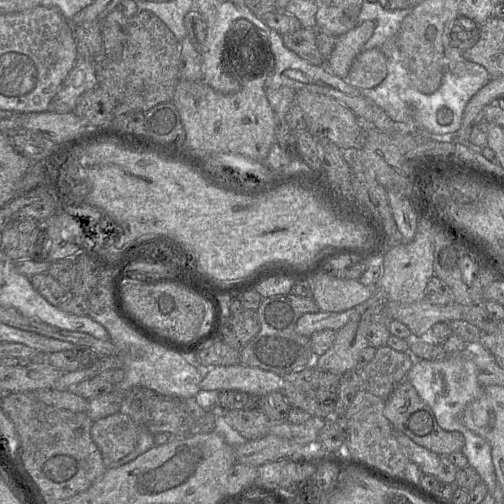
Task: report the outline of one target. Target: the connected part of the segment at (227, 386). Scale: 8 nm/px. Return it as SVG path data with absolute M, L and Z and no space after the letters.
M241 363L204 369L200 390L239 390L264 396L282 390L280 375Z

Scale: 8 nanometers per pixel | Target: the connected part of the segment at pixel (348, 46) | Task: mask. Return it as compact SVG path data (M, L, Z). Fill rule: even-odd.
M364 21L337 37L335 47L326 61L327 69L335 76L346 79L355 58L362 51L363 45L373 32L374 22Z

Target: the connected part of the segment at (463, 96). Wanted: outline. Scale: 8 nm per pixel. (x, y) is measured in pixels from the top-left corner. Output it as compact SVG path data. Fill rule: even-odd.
M450 41L450 46L449 46L449 48L447 48L446 49L446 51L445 51L445 55L446 55L446 57L448 58L448 66L447 66L447 71L445 72L445 74L444 74L444 76L443 76L443 78L442 78L442 82L441 82L441 85L440 85L440 87L434 92L434 93L432 93L432 94L430 94L430 95L426 95L426 94L423 94L423 93L421 93L421 92L419 92L414 86L413 86L413 84L412 84L412 81L411 81L411 79L410 79L410 77L409 77L409 75L408 75L408 73L407 73L407 71L406 71L406 69L405 69L405 67L399 62L399 61L387 61L387 76L386 76L386 78L378 85L378 86L376 86L376 87L374 87L374 88L370 88L370 89L363 89L363 90L361 90L361 92L362 92L362 94L365 96L365 97L367 97L368 99L370 99L372 102L374 102L379 108L381 108L399 127L400 127L400 130L407 130L407 131L409 131L409 132L411 132L411 133L429 133L429 134L431 134L431 136L444 136L444 135L447 135L447 134L455 134L459 129L460 129L460 127L461 127L461 121L462 121L462 115L463 115L463 111L464 111L464 109L465 109L465 106L467 105L467 103L469 102L469 100L482 88L482 87L484 87L490 80L491 80L491 77L489 76L489 74L488 74L488 72L487 72L487 70L484 68L484 67L482 67L481 65L479 65L479 64L477 64L477 63L474 63L474 62L471 62L471 61L468 61L468 60L466 60L465 58L463 58L463 56L461 55L461 51L459 50L459 49L457 49L456 47L453 47L453 46L451 46L451 41Z

